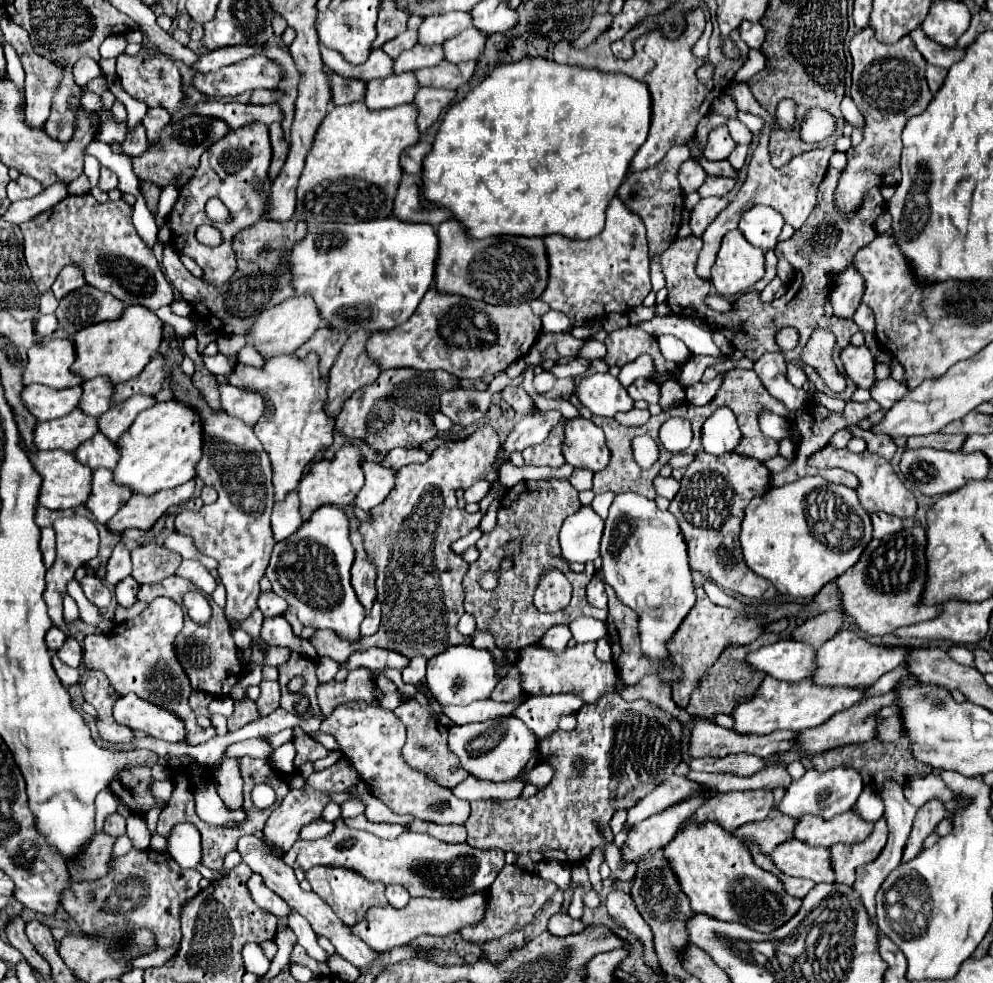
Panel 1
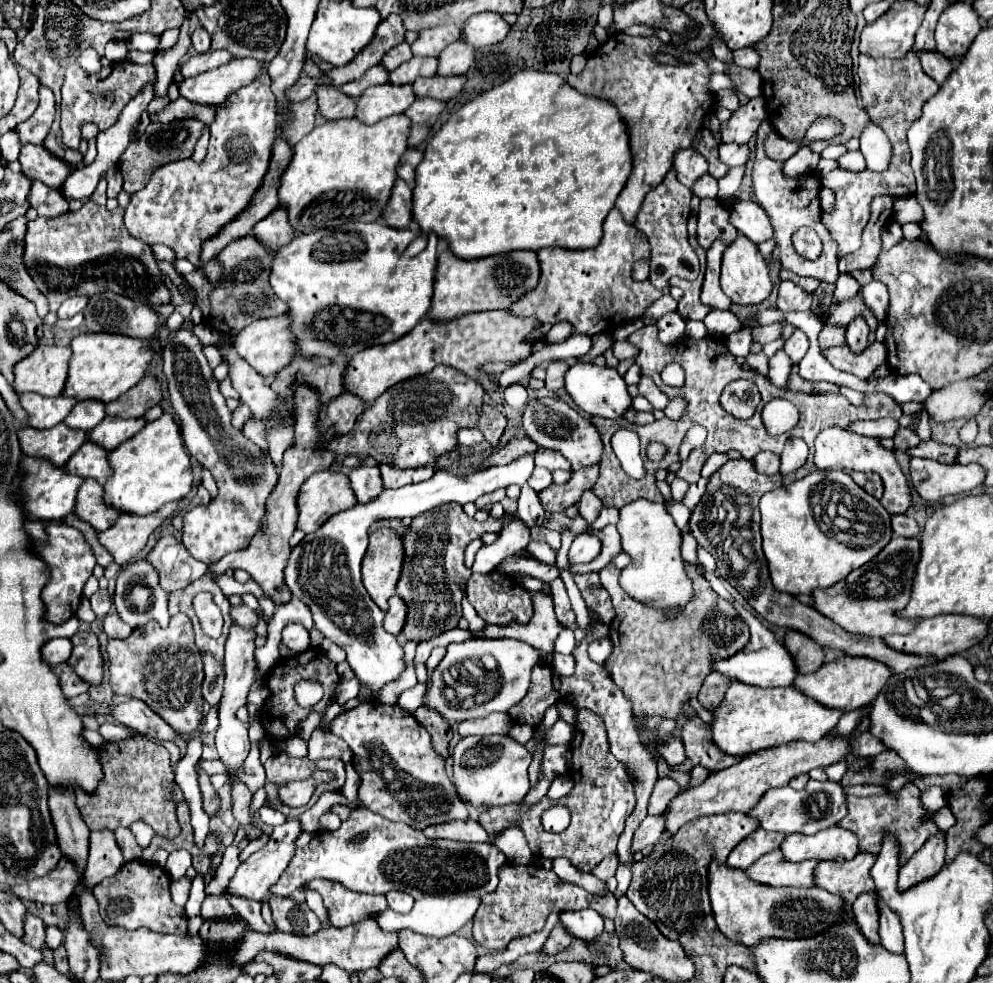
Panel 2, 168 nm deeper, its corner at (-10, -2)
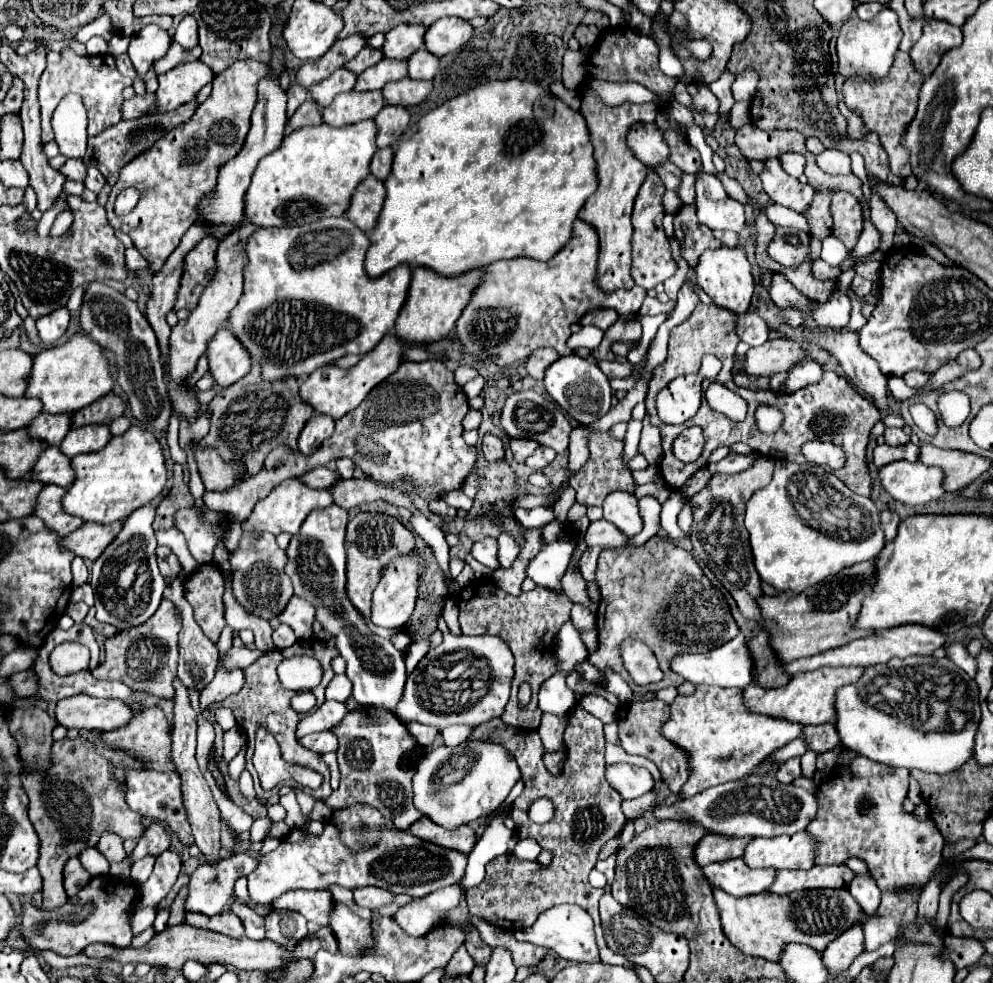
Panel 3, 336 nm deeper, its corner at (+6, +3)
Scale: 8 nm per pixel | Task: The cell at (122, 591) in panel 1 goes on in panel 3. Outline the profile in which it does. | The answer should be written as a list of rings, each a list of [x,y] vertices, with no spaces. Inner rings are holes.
[[[142,505],[130,513],[122,525],[122,531],[116,539],[104,549],[104,553],[94,561],[90,571],[90,585],[96,595],[96,619],[100,623],[114,625],[118,631],[138,627],[148,621],[160,601],[166,587],[164,577],[158,571],[156,563],[156,537],[152,521],[156,517],[156,505]]]

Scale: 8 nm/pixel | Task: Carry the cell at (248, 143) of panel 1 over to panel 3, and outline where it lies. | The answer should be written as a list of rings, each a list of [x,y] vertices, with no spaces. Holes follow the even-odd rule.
[[[252,59],[236,61],[224,73],[216,75],[210,97],[196,109],[186,125],[172,129],[172,133],[166,133],[162,141],[148,149],[148,153],[140,153],[140,157],[134,157],[128,165],[120,169],[120,179],[112,187],[110,199],[106,203],[108,221],[114,229],[130,235],[134,247],[148,261],[148,269],[152,275],[162,269],[170,253],[178,247],[184,233],[196,223],[196,205],[202,195],[214,189],[218,169],[236,153],[240,153],[240,147],[244,145],[246,133],[250,129],[250,115],[258,101],[258,81],[268,75],[270,69],[266,63]],[[188,143],[206,143],[206,149],[194,151],[196,157],[188,159]],[[128,187],[136,187],[140,191],[140,201],[128,215],[116,215],[114,201],[120,191]]]

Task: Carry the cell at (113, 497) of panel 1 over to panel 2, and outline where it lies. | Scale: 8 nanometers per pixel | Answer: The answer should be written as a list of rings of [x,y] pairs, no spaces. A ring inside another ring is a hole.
[[[86,478],[84,484],[80,486],[74,512],[82,520],[90,522],[98,532],[108,530],[120,516],[120,510],[112,510],[110,506],[104,506],[104,486],[92,482],[92,478]]]

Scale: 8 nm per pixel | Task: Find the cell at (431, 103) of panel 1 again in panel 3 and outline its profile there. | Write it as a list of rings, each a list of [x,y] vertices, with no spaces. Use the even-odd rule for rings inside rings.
[[[386,105],[386,107],[374,117],[374,123],[376,123],[376,127],[378,127],[378,133],[376,133],[376,145],[378,145],[378,149],[394,145],[394,143],[398,141],[398,137],[406,131],[408,121],[410,121],[408,109],[400,107],[400,105],[398,105],[398,107]]]

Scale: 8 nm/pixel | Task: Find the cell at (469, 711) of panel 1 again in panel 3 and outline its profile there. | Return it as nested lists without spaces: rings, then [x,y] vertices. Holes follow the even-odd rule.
[[[462,725],[448,727],[448,729],[444,729],[444,733],[442,733],[442,737],[444,737],[444,745],[448,745],[448,747],[456,747],[456,745],[464,743],[464,741],[468,739],[468,733],[470,733],[470,729],[468,729],[468,727],[462,727]]]

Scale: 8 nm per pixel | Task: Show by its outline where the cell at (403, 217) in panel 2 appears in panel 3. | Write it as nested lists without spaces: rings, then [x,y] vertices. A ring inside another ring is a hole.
[[[368,175],[356,187],[356,193],[352,195],[352,201],[350,201],[350,209],[346,211],[344,217],[348,217],[364,233],[372,233],[372,229],[376,225],[376,219],[380,215],[384,197],[386,197],[384,183],[378,181],[372,175]]]

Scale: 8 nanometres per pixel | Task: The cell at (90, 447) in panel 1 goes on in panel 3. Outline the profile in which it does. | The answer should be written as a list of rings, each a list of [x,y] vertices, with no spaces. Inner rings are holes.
[[[48,447],[40,457],[36,459],[32,471],[28,477],[32,481],[40,481],[46,485],[60,485],[60,487],[70,487],[74,481],[74,469],[70,467],[70,459],[60,453],[60,447]]]

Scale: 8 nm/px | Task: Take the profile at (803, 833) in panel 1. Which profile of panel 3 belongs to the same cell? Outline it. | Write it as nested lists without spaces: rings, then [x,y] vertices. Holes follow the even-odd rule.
[[[806,831],[768,839],[758,837],[746,845],[744,863],[750,869],[810,869],[814,867],[814,841]]]

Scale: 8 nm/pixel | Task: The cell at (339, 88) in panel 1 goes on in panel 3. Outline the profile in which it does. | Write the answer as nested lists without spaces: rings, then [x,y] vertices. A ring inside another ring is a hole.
[[[308,99],[308,101],[304,101],[304,103],[296,109],[296,113],[288,119],[286,129],[288,129],[288,131],[296,131],[296,129],[300,129],[300,127],[310,127],[310,125],[320,125],[320,123],[322,123],[320,107],[318,107],[312,99]]]

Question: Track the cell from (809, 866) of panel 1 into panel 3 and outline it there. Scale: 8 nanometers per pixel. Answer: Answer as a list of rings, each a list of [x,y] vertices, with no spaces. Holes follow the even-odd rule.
[[[742,857],[722,863],[704,865],[702,873],[708,885],[714,889],[722,889],[732,897],[748,897],[762,893],[772,881],[776,871],[774,869],[750,869],[742,861]]]

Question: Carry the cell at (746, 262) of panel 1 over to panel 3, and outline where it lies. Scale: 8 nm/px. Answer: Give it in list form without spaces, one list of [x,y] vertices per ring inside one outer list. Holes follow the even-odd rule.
[[[720,247],[714,251],[706,251],[700,257],[700,263],[696,267],[696,281],[716,307],[728,309],[732,313],[746,313],[748,311],[750,301],[752,301],[752,293],[754,293],[754,277],[750,273],[750,263],[748,263],[742,247],[736,247],[736,249]]]

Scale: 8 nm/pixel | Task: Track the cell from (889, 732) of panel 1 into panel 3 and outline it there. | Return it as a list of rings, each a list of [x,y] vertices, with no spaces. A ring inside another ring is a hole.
[[[824,723],[818,727],[804,727],[802,737],[806,739],[808,749],[812,749],[814,753],[826,753],[826,751],[834,749],[836,745],[840,745],[834,723]]]

